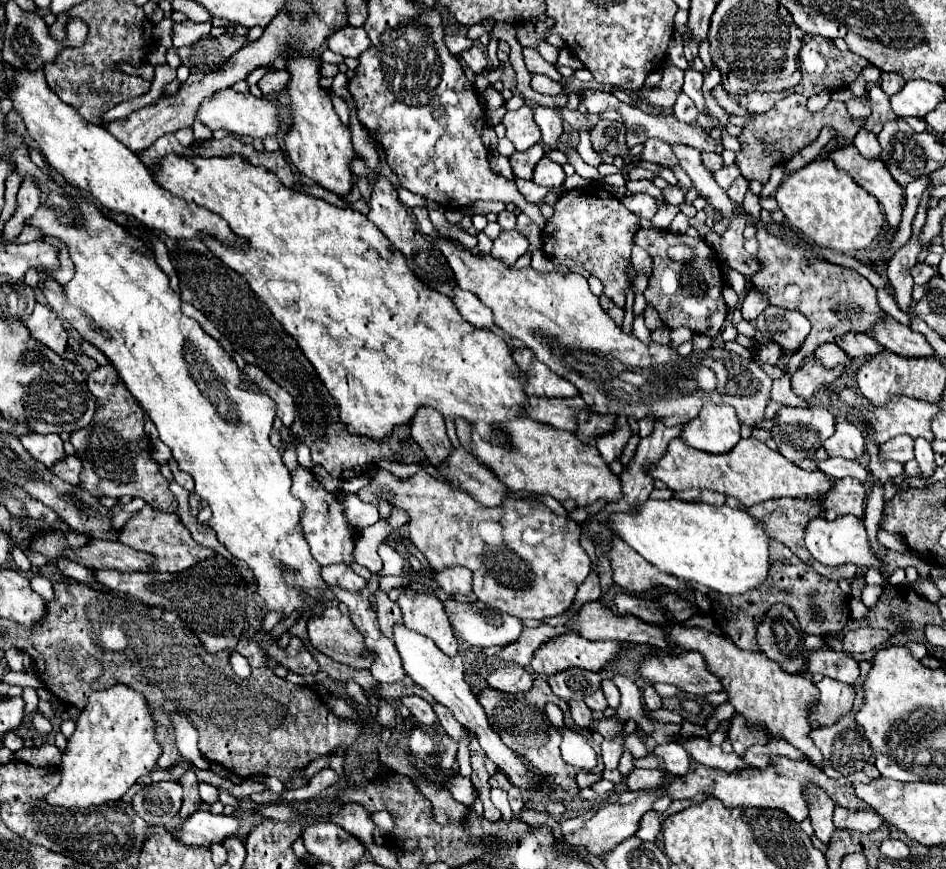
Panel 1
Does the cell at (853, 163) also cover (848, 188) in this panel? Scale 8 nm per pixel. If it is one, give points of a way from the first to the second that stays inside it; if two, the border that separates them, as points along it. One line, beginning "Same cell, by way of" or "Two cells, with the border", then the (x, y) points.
Two cells, with the border (827, 156), (836, 164), (836, 167), (845, 169), (860, 187), (863, 187), (870, 195), (876, 197), (881, 205), (881, 210), (885, 213), (886, 221)

